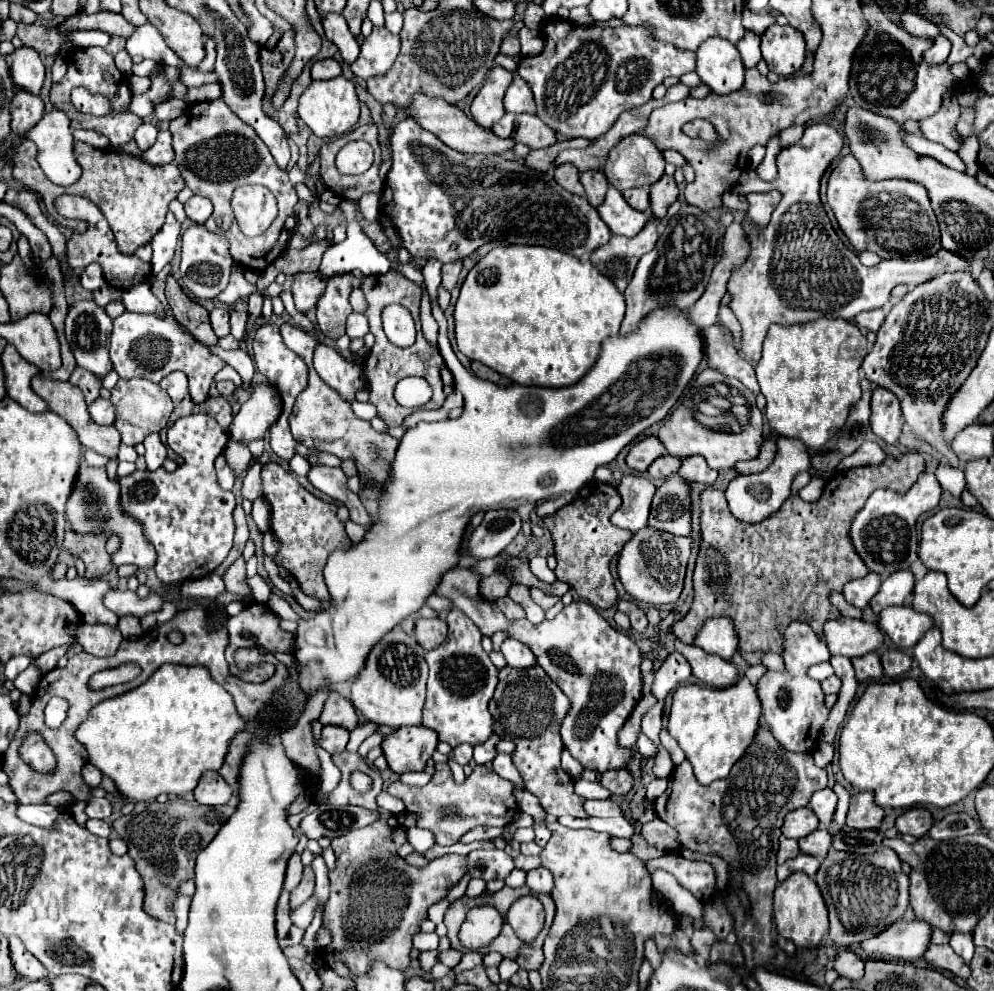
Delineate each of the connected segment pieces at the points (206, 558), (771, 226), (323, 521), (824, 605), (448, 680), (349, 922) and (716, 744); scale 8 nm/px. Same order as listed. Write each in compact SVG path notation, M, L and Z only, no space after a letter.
M188 415L178 419L170 429L168 429L168 445L174 449L185 460L174 473L168 473L164 469L158 471L134 471L132 475L126 475L120 479L120 489L122 489L122 507L128 511L128 515L136 515L144 523L144 533L156 547L156 575L160 569L160 581L162 583L172 583L172 581L186 581L186 579L200 579L210 575L228 555L232 549L232 539L234 539L234 521L232 521L232 511L236 507L236 499L230 491L224 491L218 485L216 471L214 471L214 461L216 457L224 451L228 443L228 433L218 425L216 419L210 415Z
M812 123L804 129L796 145L778 153L778 177L774 181L766 183L754 171L748 171L735 185L740 195L773 189L782 191L782 201L766 227L758 227L750 219L742 221L744 235L750 241L750 255L732 271L728 281L728 293L732 295L730 309L744 331L742 353L752 361L760 359L762 343L772 323L794 325L820 317L850 321L862 311L882 307L896 285L920 285L948 271L972 269L968 259L960 259L942 249L922 261L890 259L876 267L864 267L858 255L840 241L820 203L820 179L828 165L840 155L842 147L844 137L834 127Z
M278 463L262 465L262 497L270 505L270 531L280 543L280 551L276 553L276 563L282 565L300 585L300 589L324 603L328 601L328 589L322 577L324 563L328 555L336 549L350 547L350 539L344 531L344 525L336 517L336 505L326 503L306 491L292 473L284 471Z
M906 453L900 459L886 457L880 465L854 467L842 473L836 473L824 485L824 493L818 501L806 503L798 495L786 499L786 503L762 523L740 523L728 509L726 497L718 489L706 489L702 493L702 545L694 567L694 601L688 615L672 625L672 633L682 643L692 643L700 623L708 617L728 615L736 623L740 637L740 651L774 651L780 653L784 629L792 621L808 623L818 637L822 637L822 625L830 619L840 619L840 611L828 601L832 589L840 591L848 581L868 575L862 559L852 551L848 543L848 527L856 517L856 511L864 507L868 495L876 489L890 489L896 493L906 493L918 475L924 471L924 457L920 453Z
M450 609L446 623L448 639L440 647L426 653L430 677L422 725L434 729L438 739L450 747L460 743L480 745L492 735L492 715L488 713L488 701L492 699L498 683L498 669L482 649L480 629L460 609Z
M382 811L380 819L376 819L372 825L332 841L332 849L338 857L338 869L330 871L332 891L324 909L324 925L332 931L332 943L326 951L332 959L344 961L350 967L352 975L362 975L364 971L368 971L368 959L384 959L390 967L404 971L410 963L412 937L420 931L420 923L426 919L428 907L444 899L448 891L468 873L466 855L444 855L442 859L436 859L426 867L412 867L396 853L402 841L404 829L388 811Z
M746 676L740 678L738 685L732 689L710 689L700 685L680 685L672 695L672 707L668 713L668 733L678 741L686 759L692 763L694 775L702 785L708 785L716 779L728 777L728 771L744 755L748 743L752 743L752 735L756 735L756 727L760 723L760 699L756 699L756 689L750 685Z

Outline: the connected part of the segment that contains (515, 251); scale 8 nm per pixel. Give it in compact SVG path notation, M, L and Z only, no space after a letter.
M506 245L506 247L494 247L488 255L484 255L468 273L460 287L460 297L454 307L455 337L457 348L472 361L480 361L488 365L490 369L510 377L512 381L520 385L540 385L540 387L568 387L572 383L578 383L588 369L596 363L600 355L600 345L608 335L614 335L620 329L620 323L624 319L624 295L610 283L590 261L580 261L568 253L556 251L550 247L536 247L536 245Z

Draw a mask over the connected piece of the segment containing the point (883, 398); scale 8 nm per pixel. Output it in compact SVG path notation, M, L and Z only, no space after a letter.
M876 387L872 393L872 415L870 415L870 429L876 437L880 437L886 443L896 443L902 433L902 411L898 399L882 389Z

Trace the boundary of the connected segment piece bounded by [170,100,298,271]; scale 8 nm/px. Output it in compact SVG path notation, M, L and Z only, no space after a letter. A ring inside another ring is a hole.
M223 100L208 101L202 103L202 106L199 103L199 107L198 104L192 104L190 113L184 111L180 117L170 121L170 133L176 151L174 161L180 173L184 175L186 185L196 195L208 197L214 203L214 213L204 223L204 227L208 231L224 235L230 241L230 255L236 263L252 271L264 271L288 249L288 241L296 229L294 205L298 203L298 195L288 179L288 173L276 167L276 161L272 159L264 141L256 135L256 131L250 125L246 125L242 119L238 119L238 115L234 115ZM246 183L268 187L270 191L274 191L274 197L278 201L278 217L270 225L268 233L256 239L248 239L242 235L230 207L234 189Z

